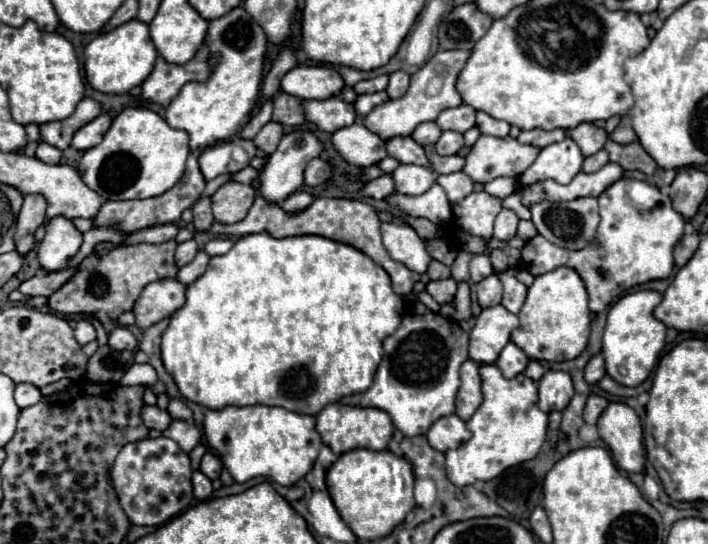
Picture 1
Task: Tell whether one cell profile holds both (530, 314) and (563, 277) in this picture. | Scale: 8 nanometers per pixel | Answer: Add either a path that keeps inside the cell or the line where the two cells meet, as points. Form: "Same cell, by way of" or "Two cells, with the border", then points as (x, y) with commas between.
Same cell, by way of (552, 299)

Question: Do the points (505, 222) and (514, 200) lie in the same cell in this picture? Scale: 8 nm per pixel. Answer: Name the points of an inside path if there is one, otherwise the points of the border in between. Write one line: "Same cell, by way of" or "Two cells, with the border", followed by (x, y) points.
Two cells, with the border (503, 209), (513, 210), (519, 216), (519, 219)

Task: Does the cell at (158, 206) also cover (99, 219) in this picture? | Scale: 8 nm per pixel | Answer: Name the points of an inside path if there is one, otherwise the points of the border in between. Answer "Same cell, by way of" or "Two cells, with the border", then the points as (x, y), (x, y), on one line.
Same cell, by way of (126, 206), (107, 219)

